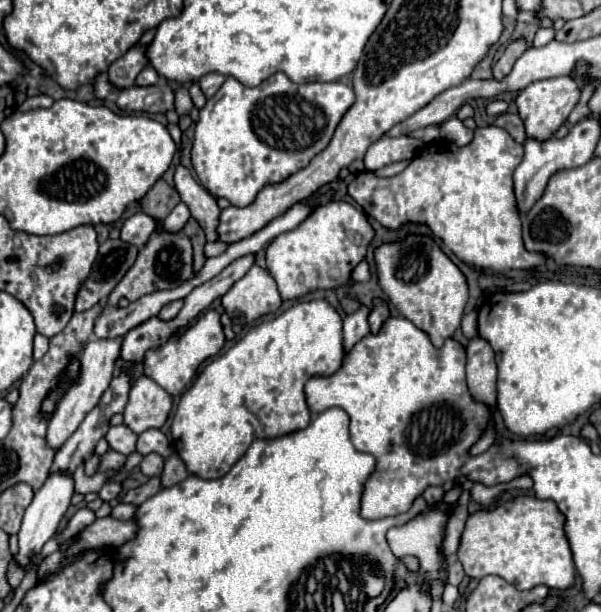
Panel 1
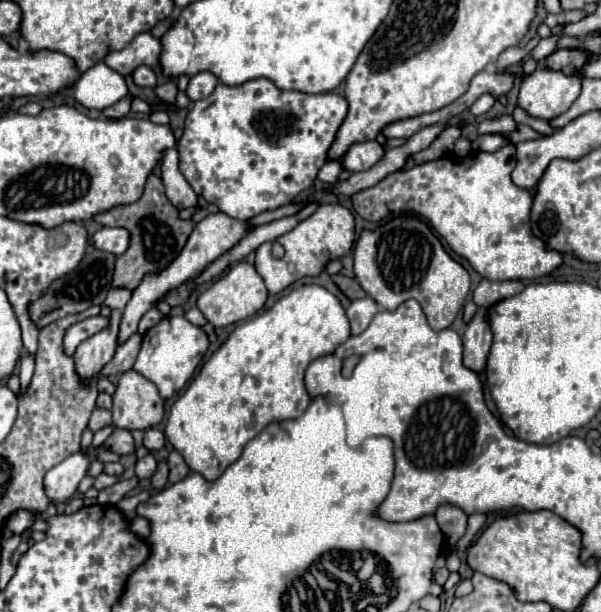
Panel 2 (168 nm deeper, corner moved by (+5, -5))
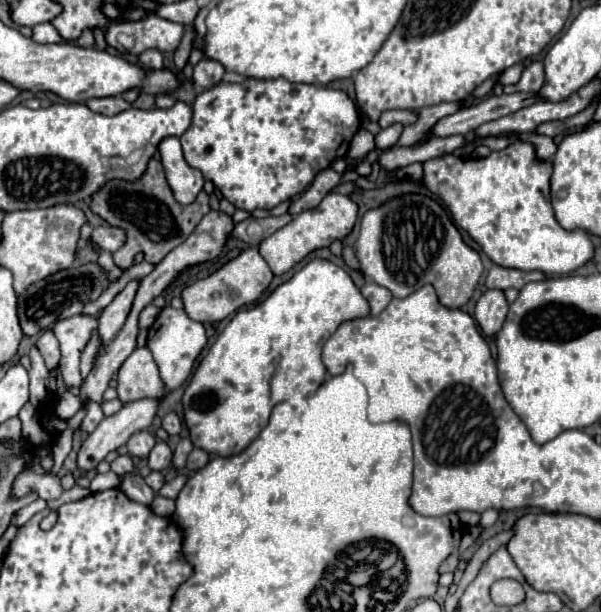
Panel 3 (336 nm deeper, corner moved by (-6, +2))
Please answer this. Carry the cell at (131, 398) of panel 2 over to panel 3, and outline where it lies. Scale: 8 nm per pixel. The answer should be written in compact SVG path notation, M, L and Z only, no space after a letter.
M135 348L133 354L123 362L123 366L119 368L117 392L123 404L141 398L165 398L165 384L159 376L159 368L149 348Z

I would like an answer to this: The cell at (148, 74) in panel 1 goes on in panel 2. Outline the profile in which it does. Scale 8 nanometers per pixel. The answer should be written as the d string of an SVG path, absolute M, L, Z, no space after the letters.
M146 65L136 67L134 73L132 73L132 79L134 79L134 83L140 85L140 87L156 87L156 75L154 75L154 71L152 71L150 67L146 67Z

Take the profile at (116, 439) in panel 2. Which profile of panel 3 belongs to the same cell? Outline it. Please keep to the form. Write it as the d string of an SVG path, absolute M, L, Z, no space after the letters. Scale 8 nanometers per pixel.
M141 430L135 432L129 442L127 442L127 450L131 456L139 456L139 458L147 458L151 448L155 446L155 436L149 430Z

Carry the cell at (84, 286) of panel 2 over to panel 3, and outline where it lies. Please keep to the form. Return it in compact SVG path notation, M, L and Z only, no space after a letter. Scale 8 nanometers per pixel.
M87 262L83 266L75 266L69 270L61 270L57 274L51 274L39 282L35 282L31 288L27 288L27 292L23 292L19 296L19 320L21 320L21 328L27 336L35 336L41 330L47 330L55 324L55 320L59 318L59 314L69 308L73 302L95 302L101 292L105 292L109 288L109 272L105 268L101 268L97 262Z

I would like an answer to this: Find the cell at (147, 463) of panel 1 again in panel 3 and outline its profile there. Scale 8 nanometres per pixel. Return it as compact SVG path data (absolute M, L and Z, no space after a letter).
M157 442L149 454L149 468L151 470L165 470L171 464L171 450L165 442Z

